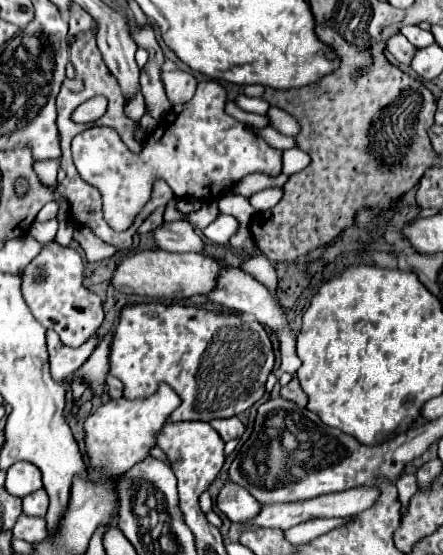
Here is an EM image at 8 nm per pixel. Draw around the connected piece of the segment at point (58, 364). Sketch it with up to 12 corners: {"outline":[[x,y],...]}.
{"outline":[[47,332],[52,378],[68,390],[72,376],[91,356],[97,338],[79,348]]}

